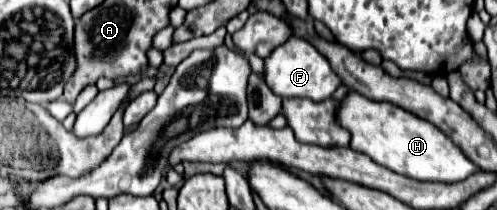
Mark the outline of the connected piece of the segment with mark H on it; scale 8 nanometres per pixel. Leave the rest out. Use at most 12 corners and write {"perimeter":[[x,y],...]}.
{"perimeter":[[343,98],[353,150],[413,180],[481,170],[449,136],[393,104]]}

